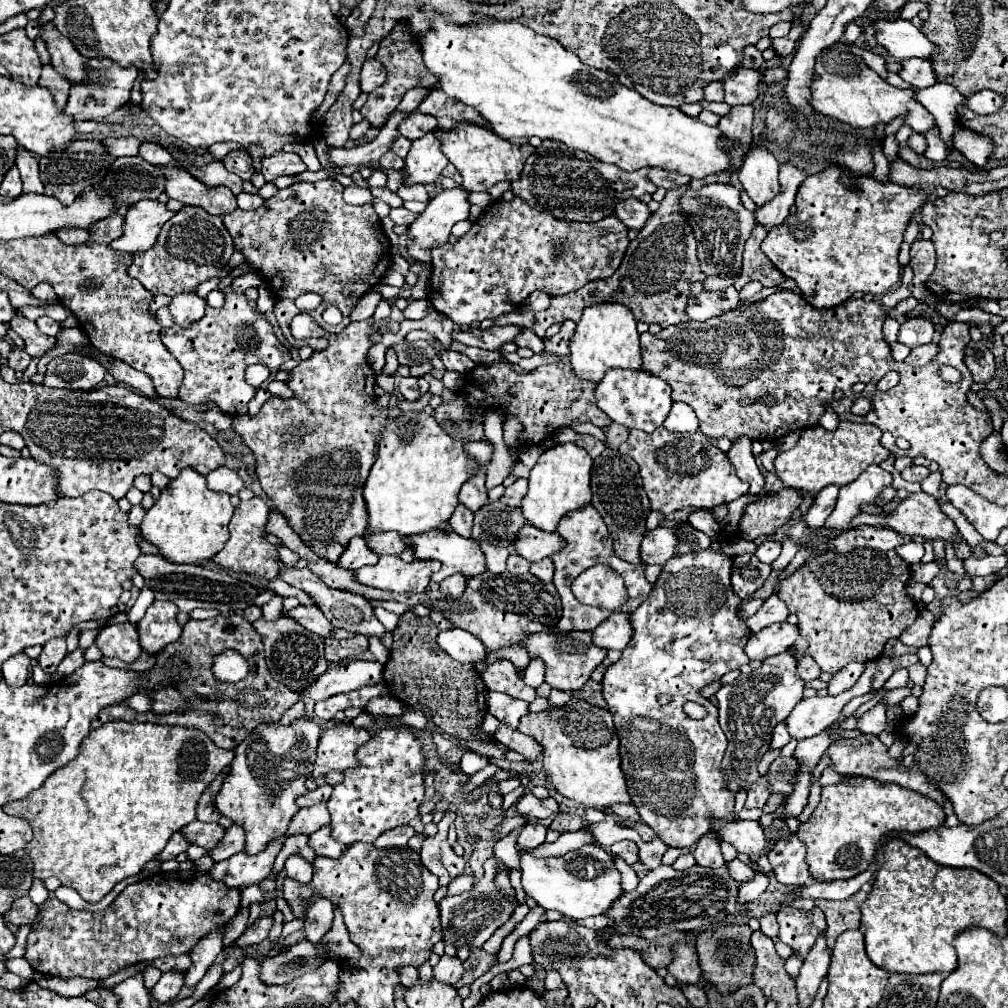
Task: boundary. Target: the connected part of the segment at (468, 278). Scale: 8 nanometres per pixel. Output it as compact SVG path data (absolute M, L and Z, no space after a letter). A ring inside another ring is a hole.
M514 197L512 201L494 201L492 205L488 205L488 209L484 211L484 215L482 215L482 219L478 219L474 225L472 225L472 229L464 235L464 237L460 237L458 239L458 243L446 243L446 245L442 245L442 247L438 247L438 249L434 249L432 251L432 277L430 277L430 289L428 289L428 301L432 301L432 307L436 309L436 311L440 311L440 313L444 313L446 317L450 317L456 325L472 325L472 323L480 323L480 321L484 321L484 319L494 319L494 317L500 317L502 313L510 313L512 309L518 309L524 301L526 301L526 297L530 295L530 293L534 293L534 291L544 291L544 293L548 293L548 295L566 295L566 293L572 293L572 291L578 291L578 289L582 289L582 285L586 285L588 281L598 281L598 279L606 279L606 277L610 277L618 267L620 267L620 261L622 261L622 257L624 257L624 253L626 253L626 247L628 247L628 229L614 217L614 215L610 215L610 217L606 217L606 219L602 219L600 223L568 223L568 221L558 221L558 219L554 219L552 215L548 215L548 213L544 213L544 211L536 211L536 209L532 209L526 201L522 201L522 199L518 199L518 197ZM564 241L564 245L560 247L560 249L568 249L568 251L560 251L560 255L554 255L556 253L556 247L560 245Z

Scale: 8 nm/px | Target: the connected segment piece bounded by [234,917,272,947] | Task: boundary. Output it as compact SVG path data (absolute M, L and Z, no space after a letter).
M262 917L262 919L258 919L252 927L248 927L248 929L234 941L234 945L236 945L236 947L252 947L252 945L256 945L256 943L260 943L260 941L264 941L264 939L268 937L270 927L272 927L272 917Z

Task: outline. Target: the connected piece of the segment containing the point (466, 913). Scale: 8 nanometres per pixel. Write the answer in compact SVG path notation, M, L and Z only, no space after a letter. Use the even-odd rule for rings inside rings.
M490 857L484 863L482 879L470 891L460 893L460 895L448 895L440 901L438 909L440 909L440 927L442 927L444 943L452 943L456 949L460 949L462 945L480 949L492 937L492 933L510 919L510 915L518 907L518 899L514 899L514 905L510 905L510 901L502 897L502 891L494 885L494 877L498 871L510 873L510 869L498 857Z

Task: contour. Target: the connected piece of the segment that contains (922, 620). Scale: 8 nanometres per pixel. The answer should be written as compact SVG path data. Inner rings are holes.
M922 609L918 619L906 629L906 633L902 633L902 637L898 637L902 643L906 645L914 645L914 647L922 647L928 643L928 637L931 635L932 627L936 623L936 615L930 613L928 609Z

